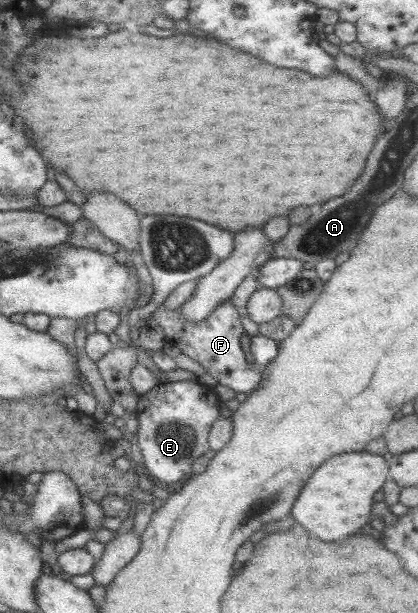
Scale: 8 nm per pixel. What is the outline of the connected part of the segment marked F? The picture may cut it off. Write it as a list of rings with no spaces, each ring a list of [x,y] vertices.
[[[231,299],[219,304],[211,312],[209,319],[200,322],[185,321],[183,308],[171,309],[167,307],[166,302],[151,314],[150,319],[152,318],[164,329],[168,341],[179,347],[183,354],[197,361],[218,383],[247,395],[261,386],[263,367],[256,362],[248,362],[244,354],[241,338],[246,334],[246,330],[242,324],[242,314]]]

